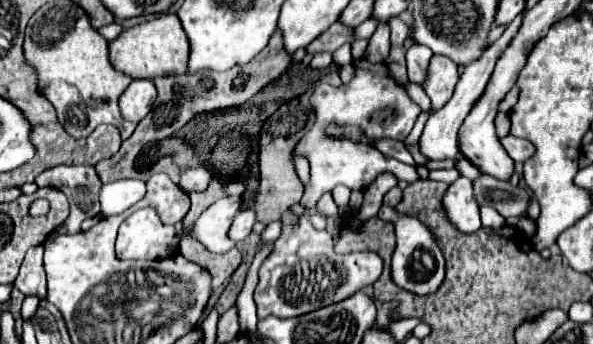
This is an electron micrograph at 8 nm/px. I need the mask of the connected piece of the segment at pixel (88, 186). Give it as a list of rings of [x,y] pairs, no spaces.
[[[58,165],[48,171],[44,171],[36,179],[38,187],[54,187],[62,191],[68,197],[72,219],[66,219],[62,225],[58,225],[48,239],[60,237],[60,233],[78,233],[80,225],[88,217],[96,217],[100,213],[98,193],[100,193],[100,179],[94,171],[94,167],[84,165]]]

